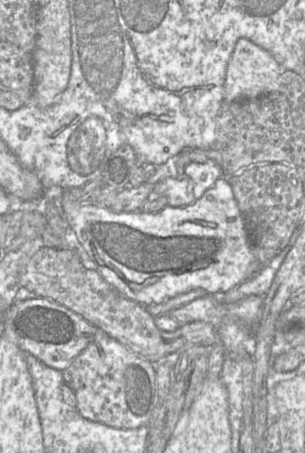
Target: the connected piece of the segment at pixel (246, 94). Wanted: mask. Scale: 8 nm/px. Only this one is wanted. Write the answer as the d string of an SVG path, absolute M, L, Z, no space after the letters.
M246 38L237 40L226 68L224 102L251 99L276 88L282 67L262 47Z

